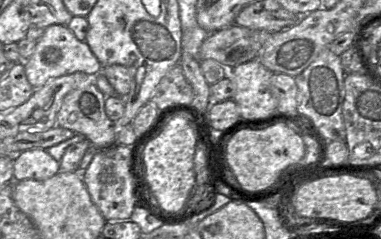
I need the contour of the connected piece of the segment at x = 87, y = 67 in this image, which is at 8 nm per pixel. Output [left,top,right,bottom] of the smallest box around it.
[23,25,102,89]

